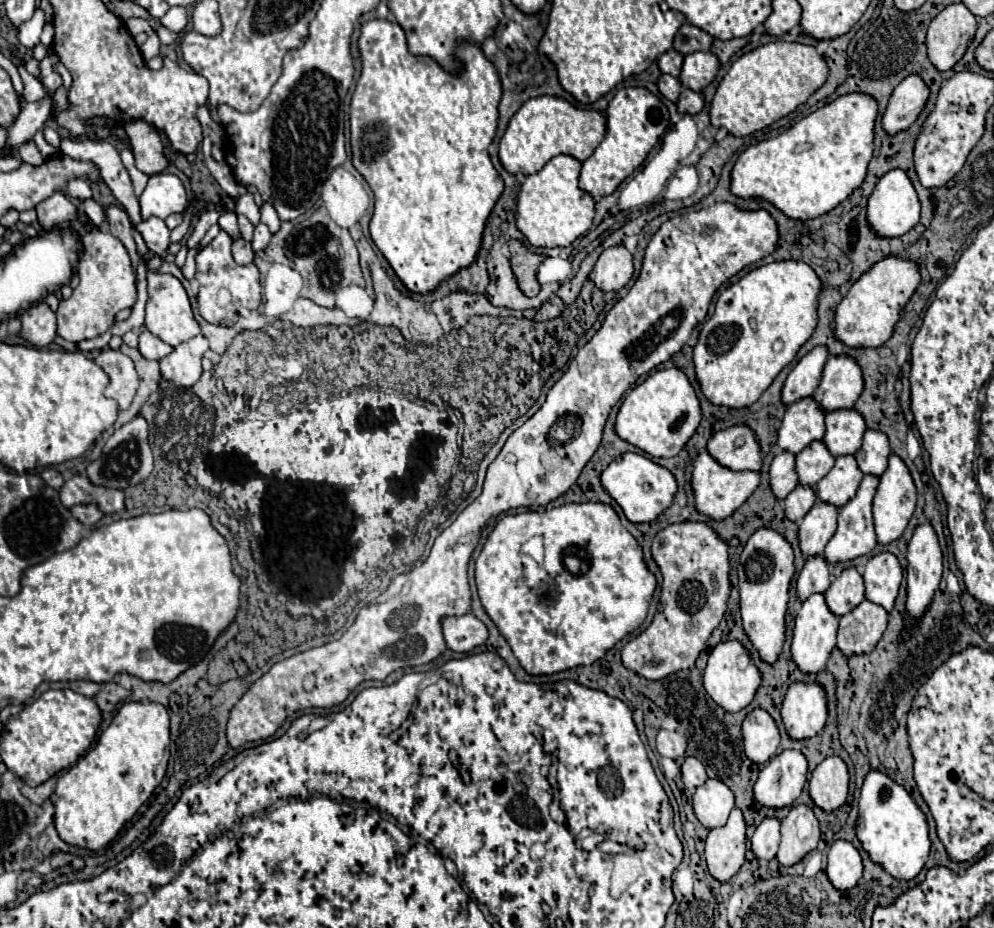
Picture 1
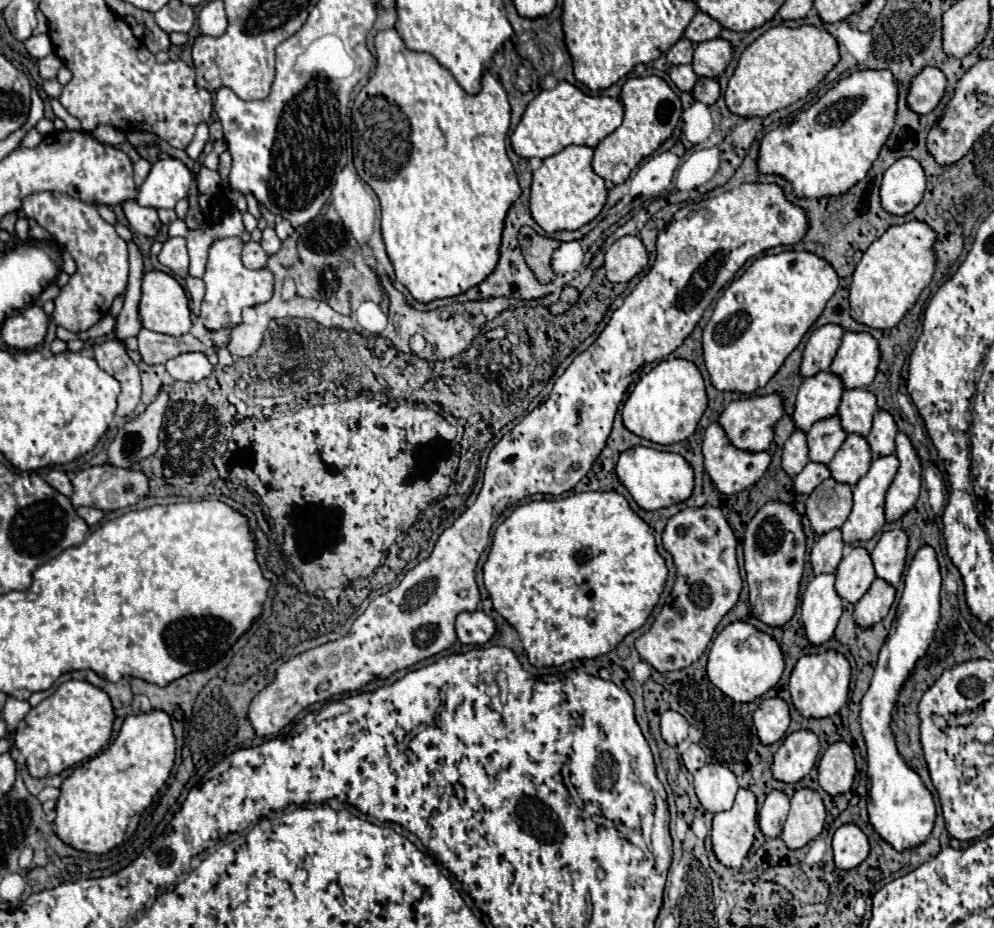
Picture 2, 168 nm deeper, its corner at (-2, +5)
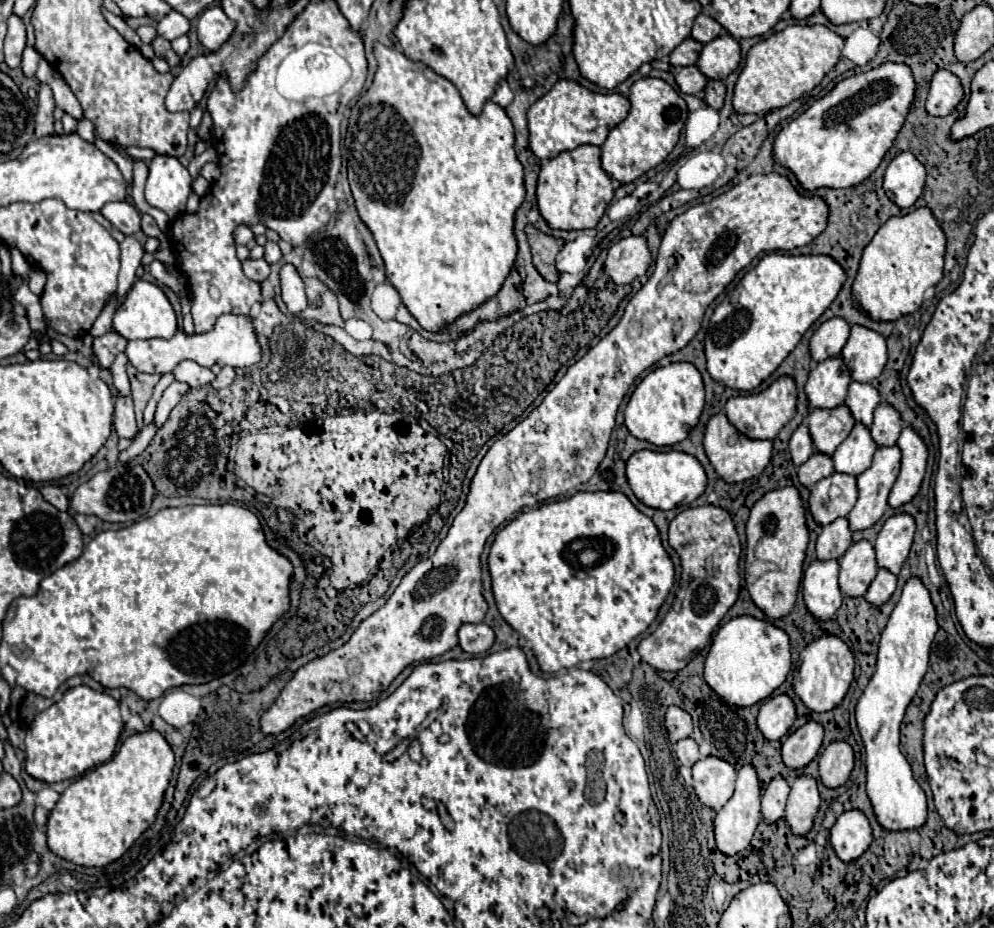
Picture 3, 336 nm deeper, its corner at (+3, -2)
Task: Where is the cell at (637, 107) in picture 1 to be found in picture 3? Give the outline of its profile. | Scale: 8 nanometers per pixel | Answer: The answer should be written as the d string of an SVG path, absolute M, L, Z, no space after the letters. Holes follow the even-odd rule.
M655 77L635 81L629 89L629 103L629 115L607 135L605 143L601 145L601 167L613 181L621 185L635 181L673 151L689 113L677 91L663 79Z

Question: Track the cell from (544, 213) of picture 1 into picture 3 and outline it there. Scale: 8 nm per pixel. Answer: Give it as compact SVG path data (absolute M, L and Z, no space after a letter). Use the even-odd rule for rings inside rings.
M581 145L565 151L541 165L537 179L537 205L551 229L589 229L599 223L607 203L613 199L613 181L601 169L601 149Z

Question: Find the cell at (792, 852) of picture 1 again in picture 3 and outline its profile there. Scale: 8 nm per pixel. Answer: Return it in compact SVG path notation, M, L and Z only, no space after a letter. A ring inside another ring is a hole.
M797 777L791 785L791 793L787 799L785 821L793 835L805 837L819 813L819 791L817 781L813 777Z

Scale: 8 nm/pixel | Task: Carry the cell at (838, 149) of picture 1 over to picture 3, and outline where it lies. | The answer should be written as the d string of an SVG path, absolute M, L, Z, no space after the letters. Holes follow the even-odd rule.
M885 63L867 73L851 75L837 83L823 99L815 101L805 113L793 119L773 141L773 161L789 169L805 191L815 189L847 189L865 181L881 163L883 155L893 145L899 129L903 127L909 105L915 97L915 81L911 69L899 63Z

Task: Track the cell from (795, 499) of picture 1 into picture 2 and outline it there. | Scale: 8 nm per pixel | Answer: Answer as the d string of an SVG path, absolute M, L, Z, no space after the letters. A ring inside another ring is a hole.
M808 462L806 468L794 476L794 490L800 494L810 494L826 478L830 478L830 470L826 464Z

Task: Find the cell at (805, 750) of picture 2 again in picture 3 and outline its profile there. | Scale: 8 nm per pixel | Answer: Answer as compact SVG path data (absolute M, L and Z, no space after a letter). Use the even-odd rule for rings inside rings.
M815 721L805 723L797 731L789 733L787 741L781 747L783 763L789 769L805 769L819 753L823 741L823 727Z

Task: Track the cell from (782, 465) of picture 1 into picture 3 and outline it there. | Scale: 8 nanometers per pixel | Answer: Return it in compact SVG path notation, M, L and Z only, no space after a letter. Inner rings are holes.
M799 425L795 433L789 439L789 455L795 467L803 465L811 455L813 455L813 445L809 437L809 429L805 425Z

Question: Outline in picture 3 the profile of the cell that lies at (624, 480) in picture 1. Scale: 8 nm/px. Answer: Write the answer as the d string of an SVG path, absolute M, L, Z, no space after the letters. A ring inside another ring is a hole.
M637 451L629 457L625 475L631 491L643 505L663 511L693 503L705 491L707 481L701 463L693 455L679 451Z

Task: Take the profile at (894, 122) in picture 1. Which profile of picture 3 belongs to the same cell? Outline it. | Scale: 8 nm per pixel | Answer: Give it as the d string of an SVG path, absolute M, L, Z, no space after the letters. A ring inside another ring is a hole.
M939 69L929 83L929 95L925 101L925 109L931 115L945 117L955 105L963 99L963 89L959 79L949 69Z

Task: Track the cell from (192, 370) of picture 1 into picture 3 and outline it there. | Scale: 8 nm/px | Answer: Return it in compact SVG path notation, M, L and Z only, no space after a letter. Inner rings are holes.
M181 361L173 369L173 375L175 375L177 381L187 383L189 387L203 387L203 385L207 385L207 383L211 383L215 379L215 375L213 375L211 369L201 367L195 361Z

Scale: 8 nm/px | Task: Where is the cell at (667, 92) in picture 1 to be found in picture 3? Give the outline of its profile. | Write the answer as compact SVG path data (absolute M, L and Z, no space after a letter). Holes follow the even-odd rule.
M681 67L675 71L675 81L679 85L681 93L689 93L689 95L699 95L707 83L705 75L695 67Z

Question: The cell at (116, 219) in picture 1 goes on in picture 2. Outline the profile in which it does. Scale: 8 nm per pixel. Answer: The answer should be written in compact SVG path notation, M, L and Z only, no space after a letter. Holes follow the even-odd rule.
M134 242L128 244L130 252L130 278L126 288L126 300L124 308L116 318L114 336L116 340L124 342L130 336L136 336L140 332L140 320L138 320L138 302L140 302L140 284L142 284L142 256Z

